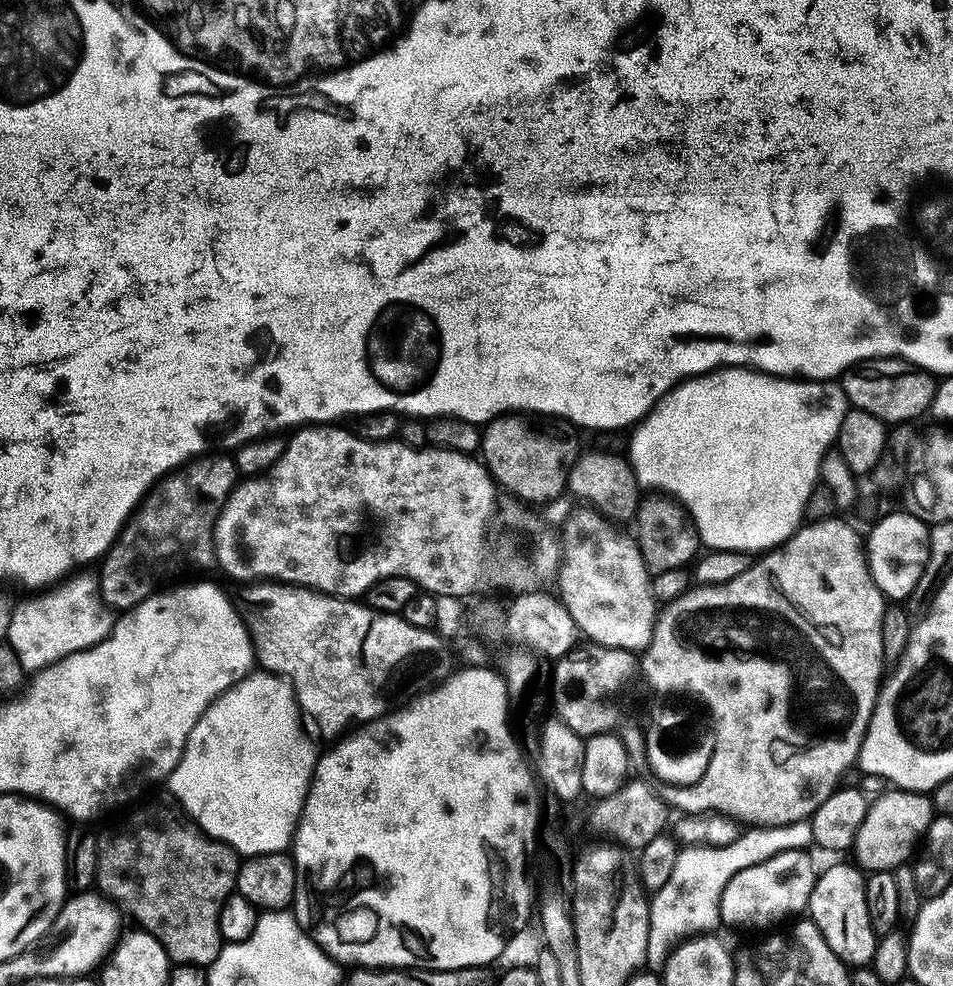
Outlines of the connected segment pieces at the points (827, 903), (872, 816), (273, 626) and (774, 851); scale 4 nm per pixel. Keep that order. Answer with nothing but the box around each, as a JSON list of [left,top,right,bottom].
[[807,864,878,966],[855,790,934,870],[244,582,433,742],[646,820,813,969]]

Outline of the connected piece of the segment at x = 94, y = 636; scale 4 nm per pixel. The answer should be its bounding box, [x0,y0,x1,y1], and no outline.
[6,574,114,674]

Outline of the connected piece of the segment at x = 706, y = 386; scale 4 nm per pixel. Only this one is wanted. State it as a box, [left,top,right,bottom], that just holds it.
[626,366,849,554]

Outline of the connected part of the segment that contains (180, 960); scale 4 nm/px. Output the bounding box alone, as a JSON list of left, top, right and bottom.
[95,808,242,966]

